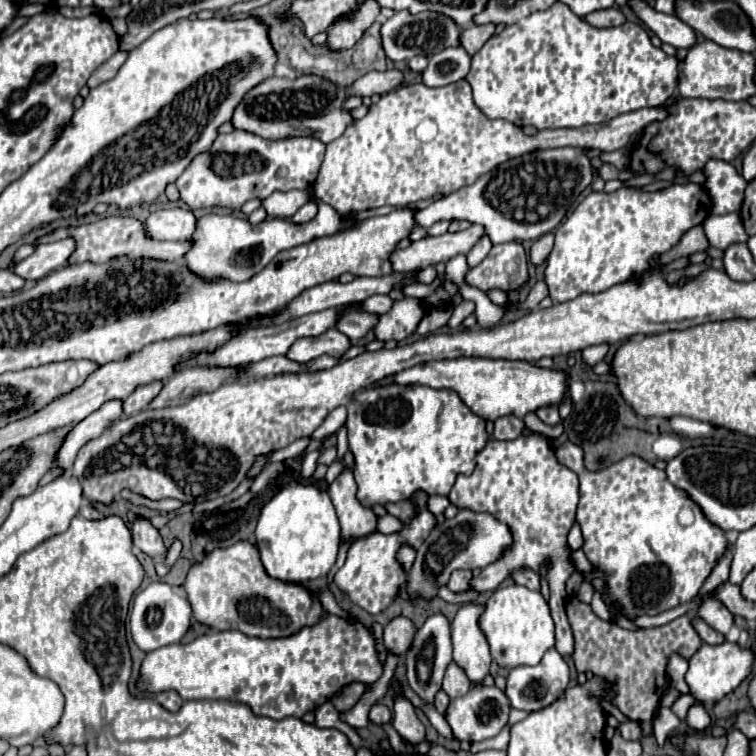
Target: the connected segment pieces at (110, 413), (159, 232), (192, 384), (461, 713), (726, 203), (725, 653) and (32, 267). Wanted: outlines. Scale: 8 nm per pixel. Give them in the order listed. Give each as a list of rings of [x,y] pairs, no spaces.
[[[111,399],[103,403],[97,411],[87,415],[83,421],[79,421],[63,439],[61,447],[55,453],[55,465],[63,469],[65,473],[71,473],[71,463],[75,461],[77,451],[91,439],[99,437],[105,429],[109,429],[115,421],[123,417],[123,401]]]
[[[161,209],[143,221],[143,231],[157,241],[185,241],[195,231],[195,215],[189,209]]]
[[[247,365],[239,367],[187,367],[165,381],[163,391],[147,405],[147,409],[163,409],[183,405],[199,393],[211,393],[227,381],[245,373]]]
[[[479,687],[479,689],[471,689],[467,695],[463,695],[459,699],[453,699],[445,717],[447,717],[447,721],[453,729],[455,739],[477,743],[477,741],[495,737],[505,727],[507,717],[509,717],[509,709],[511,709],[509,699],[501,689],[497,689],[497,687]]]
[[[707,163],[703,173],[707,177],[705,189],[711,195],[711,213],[725,215],[739,211],[747,181],[737,173],[737,169],[731,163]]]
[[[701,643],[697,653],[687,661],[689,669],[685,673],[685,681],[689,685],[689,691],[699,701],[721,701],[727,693],[731,693],[751,671],[753,665],[753,653],[751,649],[741,649],[735,643],[723,643],[723,645],[707,645]]]
[[[63,239],[57,243],[39,245],[39,247],[35,247],[35,251],[27,259],[23,259],[19,265],[15,265],[13,273],[23,279],[39,281],[39,279],[47,277],[49,273],[59,271],[65,265],[65,261],[73,249],[75,249],[73,239]]]

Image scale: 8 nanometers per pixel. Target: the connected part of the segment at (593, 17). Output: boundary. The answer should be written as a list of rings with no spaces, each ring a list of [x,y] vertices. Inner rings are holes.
[[[611,7],[611,9],[601,9],[601,11],[593,11],[585,17],[585,21],[593,27],[617,27],[617,25],[623,25],[625,23],[625,15],[617,9],[617,7]]]

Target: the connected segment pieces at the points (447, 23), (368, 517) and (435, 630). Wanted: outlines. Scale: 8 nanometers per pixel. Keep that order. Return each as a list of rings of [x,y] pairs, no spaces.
[[[397,11],[391,19],[387,19],[381,27],[383,35],[383,49],[391,61],[407,61],[415,55],[431,57],[447,47],[459,47],[461,27],[447,15],[435,13],[435,11],[421,11],[417,15],[411,15],[409,11]]]
[[[345,469],[331,485],[329,485],[329,495],[335,505],[339,523],[341,523],[341,543],[353,539],[353,537],[363,537],[375,531],[377,519],[375,513],[359,503],[355,497],[357,493],[357,483],[353,479],[353,473]]]
[[[431,615],[425,621],[425,625],[417,631],[413,647],[405,655],[407,681],[409,681],[411,689],[419,695],[419,699],[433,705],[435,695],[441,689],[443,673],[445,673],[449,663],[451,663],[451,629],[449,629],[449,621],[443,615]]]

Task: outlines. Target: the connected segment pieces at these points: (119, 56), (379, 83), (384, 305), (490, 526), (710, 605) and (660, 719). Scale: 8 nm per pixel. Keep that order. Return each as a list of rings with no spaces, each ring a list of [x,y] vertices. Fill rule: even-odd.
[[[117,51],[111,59],[107,59],[105,63],[101,63],[93,75],[87,81],[87,87],[97,87],[99,83],[105,83],[107,79],[115,77],[115,71],[119,71],[119,67],[123,65],[123,61],[127,59],[127,51]]]
[[[393,69],[393,71],[371,71],[363,77],[359,77],[353,85],[353,91],[349,95],[361,95],[361,97],[371,97],[375,93],[385,95],[393,89],[397,89],[403,83],[403,73]]]
[[[373,295],[371,299],[365,299],[361,303],[361,309],[375,313],[375,315],[383,315],[391,309],[391,305],[393,305],[393,299],[389,295]]]
[[[461,509],[453,519],[445,519],[441,525],[437,525],[417,549],[417,557],[407,573],[405,585],[409,599],[413,603],[417,603],[419,599],[431,601],[433,597],[437,597],[439,587],[447,585],[453,571],[475,567],[483,569],[495,559],[499,559],[505,545],[511,545],[511,531],[507,531],[505,523],[499,523],[493,515],[487,513],[473,513]]]
[[[703,599],[701,605],[693,613],[695,617],[703,619],[709,627],[717,629],[719,633],[727,633],[733,625],[733,615],[717,599]]]
[[[660,706],[655,713],[653,720],[653,731],[659,746],[664,746],[669,731],[678,727],[681,720],[673,713],[670,708]]]

